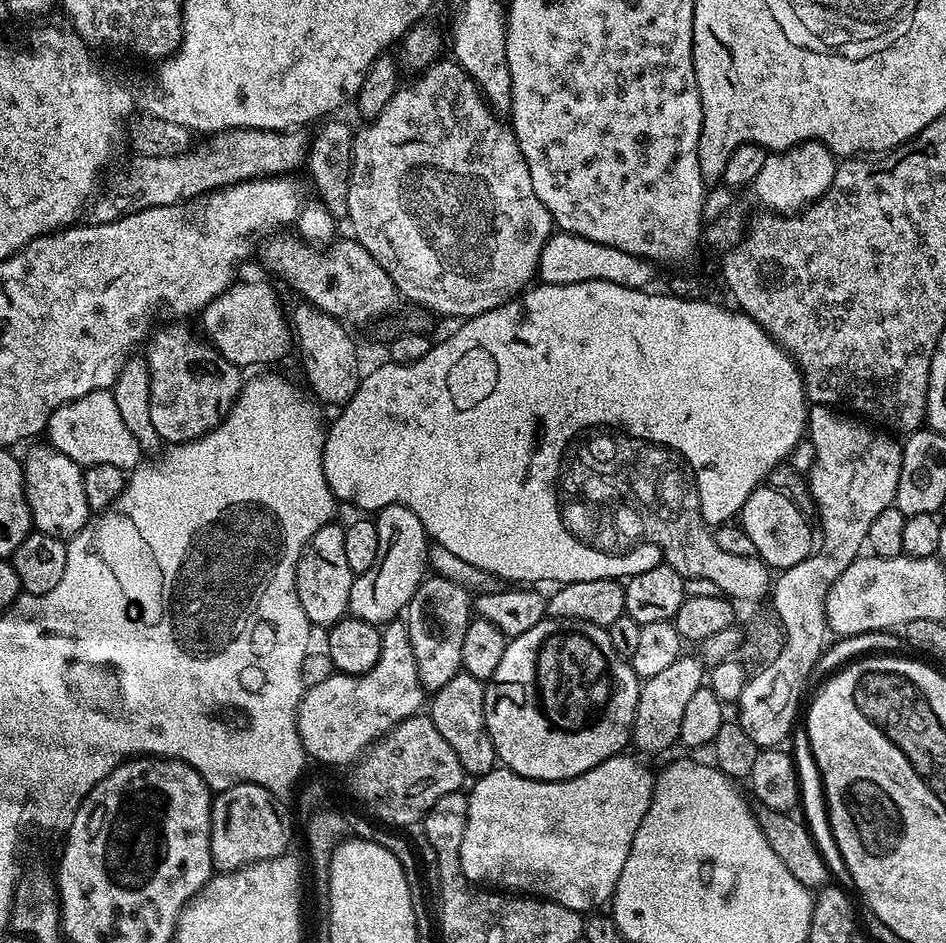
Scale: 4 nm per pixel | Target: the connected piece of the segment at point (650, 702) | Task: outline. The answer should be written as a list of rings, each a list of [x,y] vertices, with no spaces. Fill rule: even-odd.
[[[682,654],[666,670],[654,674],[654,678],[643,681],[640,685],[640,697],[632,723],[631,743],[636,744],[635,751],[664,752],[680,739],[682,713],[690,703],[694,690],[698,690],[706,680],[706,665],[695,655]]]

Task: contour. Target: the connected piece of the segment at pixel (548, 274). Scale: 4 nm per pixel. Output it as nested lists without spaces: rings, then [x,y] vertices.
[[[557,231],[548,239],[542,250],[538,276],[546,284],[577,284],[601,280],[627,288],[647,289],[651,285],[648,283],[655,278],[656,271],[658,271],[657,265],[646,258],[626,254],[626,250],[618,250],[602,242],[590,242],[569,232]]]

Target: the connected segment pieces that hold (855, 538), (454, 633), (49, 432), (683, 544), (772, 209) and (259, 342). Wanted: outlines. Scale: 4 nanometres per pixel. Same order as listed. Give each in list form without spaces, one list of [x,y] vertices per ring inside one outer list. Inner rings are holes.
[[[811,405],[808,411],[808,426],[806,429],[809,439],[814,444],[815,461],[808,473],[808,486],[811,490],[816,514],[820,516],[822,528],[822,546],[811,555],[798,563],[797,566],[783,569],[777,576],[777,582],[772,586],[774,608],[778,612],[777,621],[782,629],[784,644],[779,654],[771,657],[762,671],[754,672],[744,684],[742,694],[736,703],[736,723],[752,740],[756,741],[759,749],[775,748],[783,745],[793,733],[794,720],[802,694],[806,690],[808,680],[819,662],[824,650],[826,634],[829,635],[828,619],[825,617],[825,600],[829,587],[841,576],[842,571],[853,564],[861,555],[865,547],[870,525],[882,510],[889,508],[895,501],[898,476],[901,473],[902,446],[891,435],[871,428],[865,421],[831,409],[827,405]]]
[[[429,575],[414,590],[414,598],[410,598],[406,609],[406,623],[410,634],[410,646],[414,650],[414,662],[418,666],[418,678],[425,693],[435,694],[462,671],[462,641],[466,639],[468,624],[474,619],[474,600],[468,589],[458,586],[458,582],[450,582],[450,578]]]
[[[111,391],[91,392],[69,404],[58,406],[54,414],[50,414],[46,429],[47,443],[57,448],[66,458],[74,463],[87,466],[89,464],[105,464],[132,470],[141,463],[142,453],[134,434],[130,434],[126,422],[122,422],[122,414],[114,403]]]
[[[633,440],[624,445],[624,453],[632,472],[632,488],[636,488],[633,497],[646,505],[646,531],[651,540],[656,540],[663,563],[678,570],[685,580],[707,578],[718,586],[721,594],[736,602],[760,600],[769,595],[770,569],[763,560],[718,550],[713,529],[705,523],[700,510],[700,495],[692,485],[692,477],[676,456]]]
[[[808,140],[804,144],[795,144],[784,152],[774,152],[762,165],[762,174],[754,178],[750,192],[756,195],[761,209],[772,214],[795,214],[804,211],[808,205],[820,200],[834,182],[838,167],[838,158],[819,140]]]
[[[260,280],[240,283],[233,282],[225,292],[218,294],[218,298],[211,300],[199,313],[198,320],[204,323],[203,335],[212,347],[231,364],[248,370],[251,364],[272,364],[282,359],[291,348],[293,351],[294,337],[275,290]]]

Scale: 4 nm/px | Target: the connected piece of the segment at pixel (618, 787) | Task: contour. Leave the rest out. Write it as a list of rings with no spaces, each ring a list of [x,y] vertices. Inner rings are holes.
[[[621,754],[611,756],[598,766],[586,770],[586,774],[578,774],[569,780],[531,780],[525,776],[519,776],[503,766],[497,766],[491,772],[479,777],[467,793],[468,817],[466,818],[466,834],[462,834],[462,850],[460,851],[460,865],[466,879],[477,886],[487,886],[492,890],[507,890],[512,894],[529,892],[529,897],[553,900],[570,910],[581,914],[592,914],[609,903],[613,894],[616,893],[618,878],[622,874],[622,866],[626,866],[626,858],[630,854],[630,846],[634,842],[634,834],[638,834],[638,826],[642,826],[642,818],[646,818],[646,810],[652,801],[652,786],[654,783],[654,772],[635,755]]]

